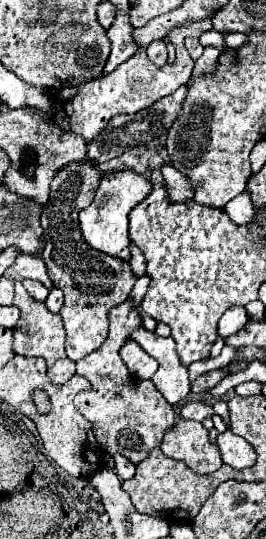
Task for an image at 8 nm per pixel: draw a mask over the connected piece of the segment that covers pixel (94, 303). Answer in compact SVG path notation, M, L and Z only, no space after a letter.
M90 162L72 164L66 170L58 172L56 178L52 180L50 200L46 208L42 208L40 218L46 238L42 258L48 268L52 284L60 288L66 298L60 316L66 330L66 354L74 362L78 362L80 358L102 346L102 342L108 336L110 310L128 298L136 282L128 262L90 248L88 242L82 238L78 226L78 212L92 202L100 178L102 172L98 172Z

